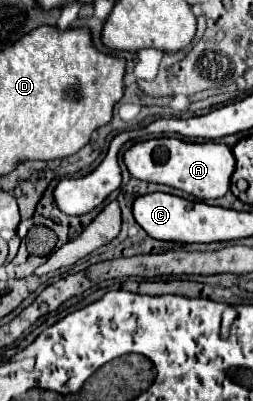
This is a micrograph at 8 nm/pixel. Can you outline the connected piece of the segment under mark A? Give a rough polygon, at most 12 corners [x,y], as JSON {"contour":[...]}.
{"contour":[[176,137],[124,153],[134,179],[224,197],[232,149]]}

